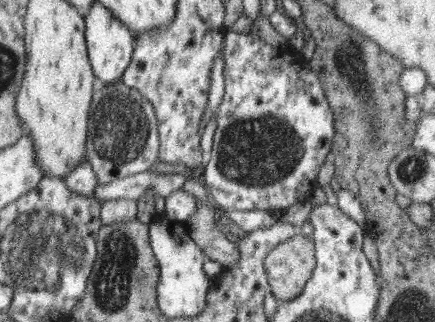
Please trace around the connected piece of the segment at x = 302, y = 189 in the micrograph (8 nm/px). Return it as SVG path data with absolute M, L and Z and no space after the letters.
M227 30L225 39L223 40L224 46L224 76L225 76L225 93L222 102L218 106L216 116L216 132L213 136L213 147L211 158L206 166L202 166L207 194L210 201L217 209L222 208L232 211L258 211L262 210L270 212L274 216L278 212L286 208L292 207L296 203L310 200L312 198L313 190L317 186L318 171L320 166L324 164L327 159L327 154L332 152L333 140L335 134L334 128L334 113L332 112L328 99L325 97L324 87L318 75L312 70L310 62L307 62L302 55L296 55L295 58L289 56L283 58L280 56L275 47L262 42L258 36L248 33L237 33L232 30Z

